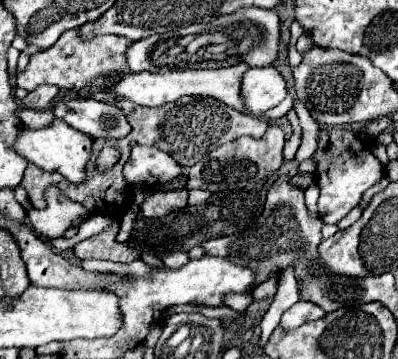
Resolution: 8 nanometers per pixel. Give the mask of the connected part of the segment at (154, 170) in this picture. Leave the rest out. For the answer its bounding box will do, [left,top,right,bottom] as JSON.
[123,145,185,187]

